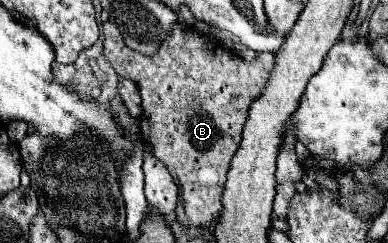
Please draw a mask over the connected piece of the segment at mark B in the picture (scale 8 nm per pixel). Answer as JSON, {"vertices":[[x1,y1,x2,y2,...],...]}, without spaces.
{"vertices":[[110,21,104,25,104,57,112,63,116,73,120,77,132,79,142,95,142,115,140,115,140,131,146,143,150,143,152,153,168,167,170,175,176,177,180,199,184,203,186,217,190,225,206,227,206,223,216,225,222,213,222,191,226,183,226,173,230,169,230,161,234,153,240,147,242,141,242,129,248,117,248,109,254,103,258,95,262,95,262,89,268,83,270,71,274,69,274,55,272,53,258,53,254,61,244,61,236,53,228,51,220,45,218,39,212,39,208,35,202,35,196,27,176,23,172,27,172,35,160,43,156,55,146,57,138,51,132,51,118,27]]}

